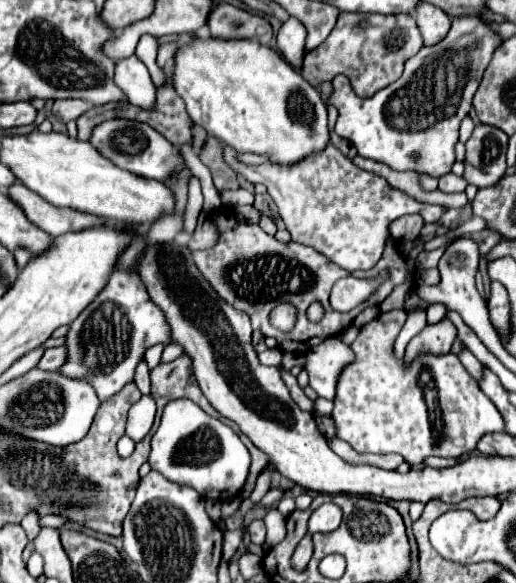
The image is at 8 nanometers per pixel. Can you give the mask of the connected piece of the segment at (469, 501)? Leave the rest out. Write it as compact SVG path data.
M484 496L484 498L466 498L466 500L458 502L456 508L466 508L466 510L474 512L480 520L486 521L488 518L496 516L496 510L500 510L500 500L498 498L490 498L490 496Z

